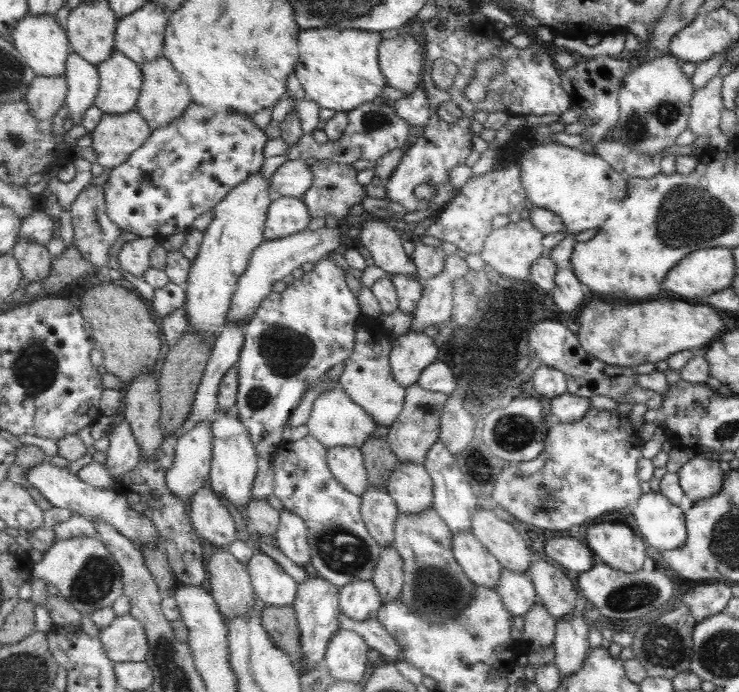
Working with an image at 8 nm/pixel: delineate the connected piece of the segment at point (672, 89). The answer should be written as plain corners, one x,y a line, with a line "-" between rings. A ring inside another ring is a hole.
666,52
625,73
617,90
618,121
611,138
643,154
657,153
675,144
677,136
687,128
690,98
694,91
679,65
679,60

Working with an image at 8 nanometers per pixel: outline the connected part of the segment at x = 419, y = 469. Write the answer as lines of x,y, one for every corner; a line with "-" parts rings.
400,462
392,474
386,491
396,500
401,513
417,514
433,509
435,486
424,464

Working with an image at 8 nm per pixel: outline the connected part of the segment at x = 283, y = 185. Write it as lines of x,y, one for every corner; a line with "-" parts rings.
288,159
272,175
274,197
297,197
303,199
314,183
312,167
304,160

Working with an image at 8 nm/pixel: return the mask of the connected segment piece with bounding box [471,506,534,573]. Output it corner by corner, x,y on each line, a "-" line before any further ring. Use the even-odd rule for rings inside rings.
477,506
472,514
471,533
500,561
503,568
525,573
534,558
527,552
527,546
517,531
485,507

